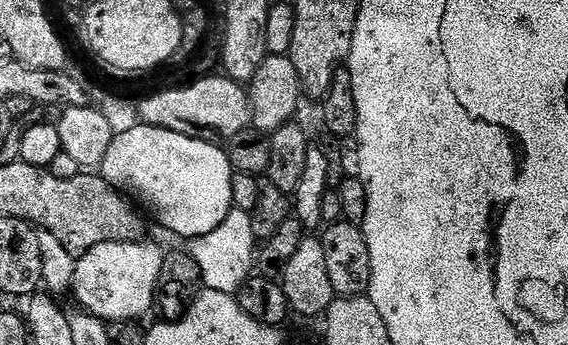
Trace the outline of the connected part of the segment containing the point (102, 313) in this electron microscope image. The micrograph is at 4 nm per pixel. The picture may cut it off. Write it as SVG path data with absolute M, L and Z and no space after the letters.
M144 239L133 243L101 243L101 247L93 247L88 253L82 254L75 263L75 284L73 297L79 300L78 308L84 313L91 313L108 323L131 323L142 313L147 313L157 301L159 276L163 266L164 250L150 245Z

